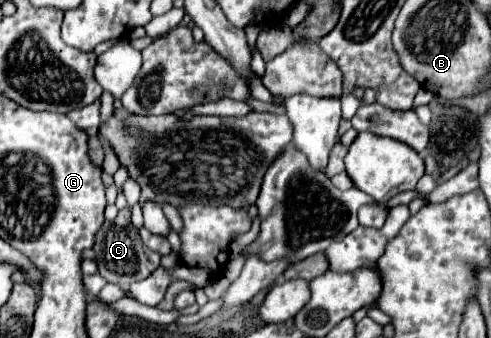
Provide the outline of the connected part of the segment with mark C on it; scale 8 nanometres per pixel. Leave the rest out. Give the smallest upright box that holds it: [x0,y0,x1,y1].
[94,202,160,288]

